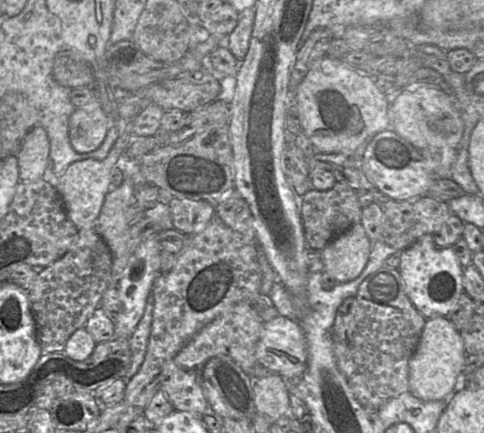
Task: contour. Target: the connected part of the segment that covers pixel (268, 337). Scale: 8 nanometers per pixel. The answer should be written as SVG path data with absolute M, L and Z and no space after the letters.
M277 316L264 323L257 344L258 363L280 376L302 376L307 369L307 344L297 320Z

